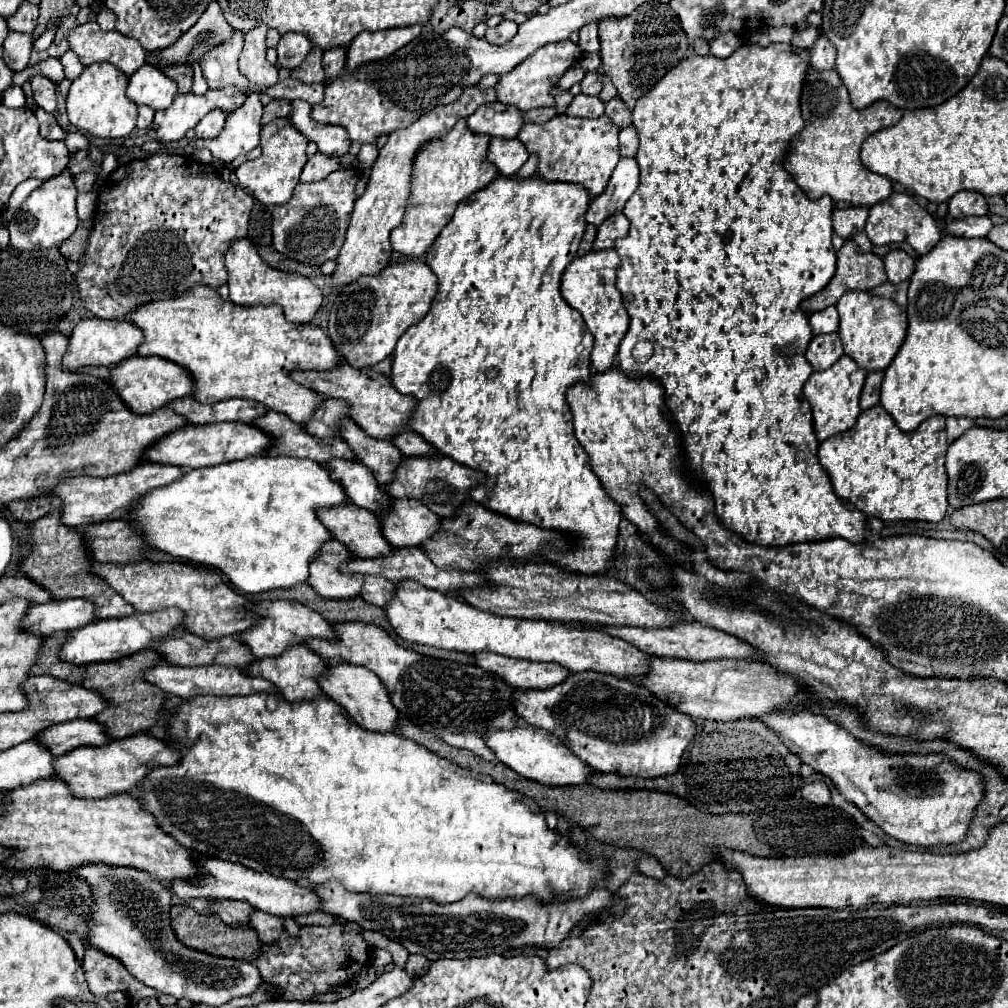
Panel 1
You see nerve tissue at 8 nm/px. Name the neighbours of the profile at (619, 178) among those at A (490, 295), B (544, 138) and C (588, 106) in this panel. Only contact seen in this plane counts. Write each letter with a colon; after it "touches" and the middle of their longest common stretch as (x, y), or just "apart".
A: touches (585, 212)
B: touches (608, 180)
C: apart

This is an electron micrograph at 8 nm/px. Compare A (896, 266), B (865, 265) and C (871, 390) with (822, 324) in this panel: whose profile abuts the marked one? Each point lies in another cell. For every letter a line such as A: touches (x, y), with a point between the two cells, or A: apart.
A: apart
B: touches (821, 309)
C: apart

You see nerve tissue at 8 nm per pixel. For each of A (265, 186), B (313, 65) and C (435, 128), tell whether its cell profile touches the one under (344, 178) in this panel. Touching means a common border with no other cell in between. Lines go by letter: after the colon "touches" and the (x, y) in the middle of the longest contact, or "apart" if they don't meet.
A: touches (289, 199)
B: apart
C: touches (347, 228)

